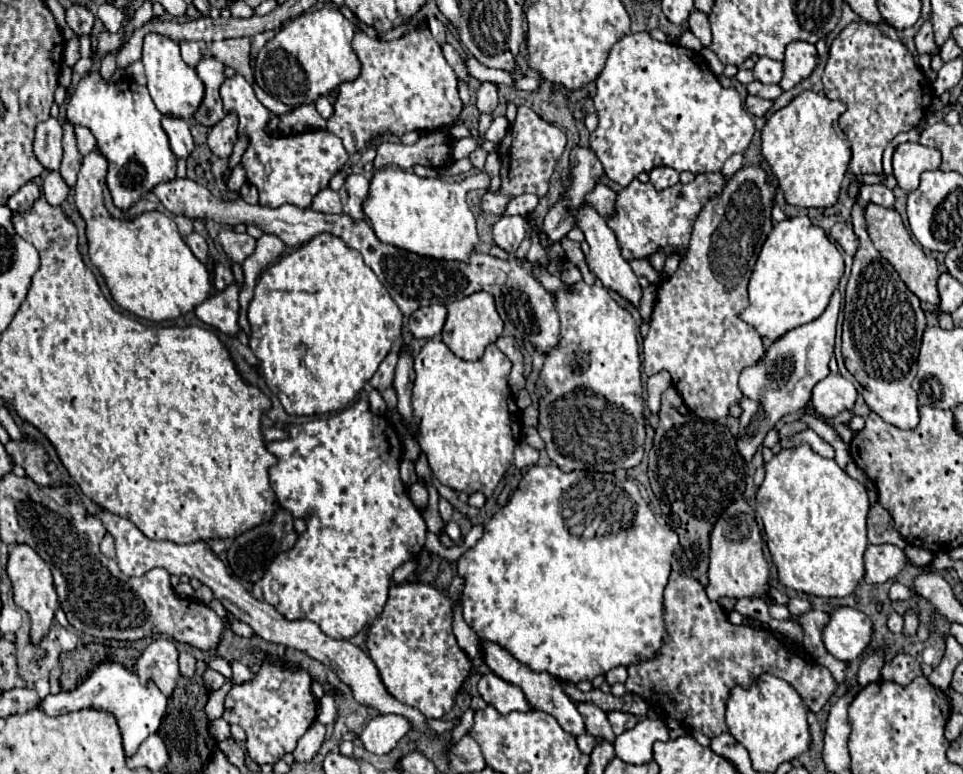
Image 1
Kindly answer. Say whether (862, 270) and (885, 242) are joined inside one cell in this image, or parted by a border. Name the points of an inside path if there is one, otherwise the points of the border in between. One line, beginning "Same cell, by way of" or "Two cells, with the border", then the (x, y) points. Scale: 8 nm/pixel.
Two cells, with the border (864, 206), (867, 231), (871, 241), (873, 241), (873, 245), (875, 245), (875, 249), (893, 265), (901, 281), (917, 295), (922, 304)

